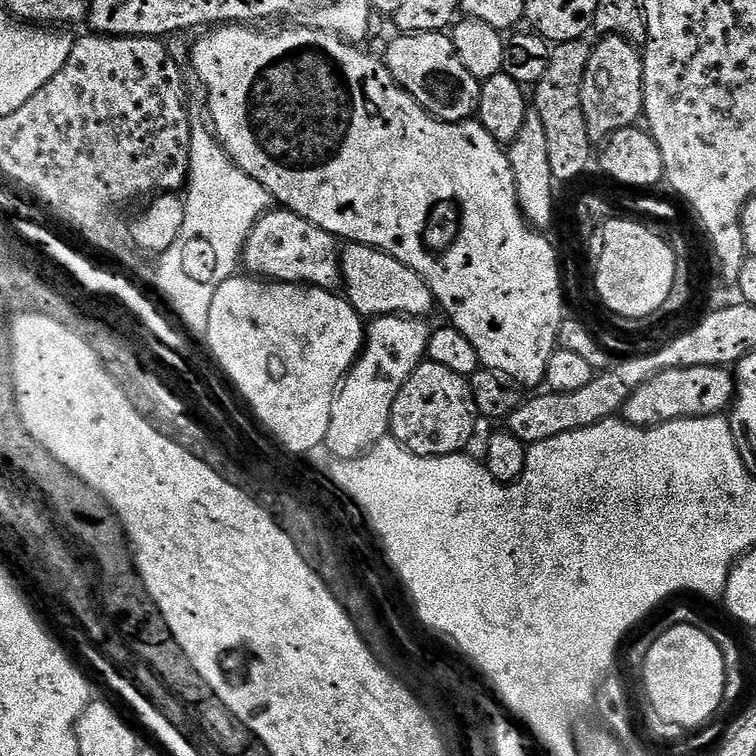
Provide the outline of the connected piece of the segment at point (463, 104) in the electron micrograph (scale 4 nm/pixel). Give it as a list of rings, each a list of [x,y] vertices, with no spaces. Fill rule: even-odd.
[[[405,32],[397,35],[388,43],[388,48],[382,53],[382,59],[384,65],[390,70],[390,74],[398,82],[398,86],[405,88],[405,90],[409,92],[430,115],[436,117],[437,120],[444,120],[447,124],[457,124],[463,120],[471,120],[477,115],[480,106],[481,81],[476,80],[474,74],[470,74],[470,70],[466,70],[466,66],[462,66],[462,58],[458,58],[458,54],[454,50],[454,42],[452,41],[451,35],[445,34],[444,32]]]

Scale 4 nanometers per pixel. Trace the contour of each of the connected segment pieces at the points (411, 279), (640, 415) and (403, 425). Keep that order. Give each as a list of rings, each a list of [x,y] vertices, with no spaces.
[[[349,243],[340,254],[340,275],[342,277],[342,288],[346,293],[346,299],[352,305],[361,318],[375,318],[377,316],[415,316],[417,318],[427,317],[431,308],[437,307],[436,299],[432,296],[430,286],[410,266],[398,262],[390,254],[378,251],[368,244]]]
[[[727,367],[671,368],[651,376],[624,403],[623,419],[635,428],[656,428],[672,420],[687,420],[690,416],[719,416],[727,413],[738,392],[738,384]]]
[[[425,362],[418,365],[410,378],[406,378],[406,386],[402,386],[398,398],[394,398],[394,410],[390,410],[390,436],[399,447],[419,456],[454,456],[467,449],[464,447],[476,432],[476,420],[478,413],[469,377],[454,374],[454,370],[446,366]]]

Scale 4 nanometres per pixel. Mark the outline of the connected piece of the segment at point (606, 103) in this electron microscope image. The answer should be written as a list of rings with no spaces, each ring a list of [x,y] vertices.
[[[604,36],[595,41],[584,75],[582,110],[588,134],[596,142],[607,141],[618,130],[631,128],[641,119],[644,111],[644,57],[637,45],[621,36]]]

